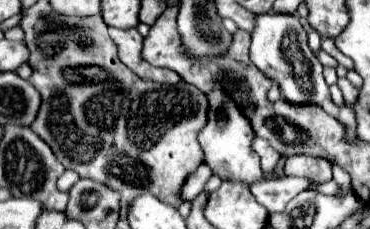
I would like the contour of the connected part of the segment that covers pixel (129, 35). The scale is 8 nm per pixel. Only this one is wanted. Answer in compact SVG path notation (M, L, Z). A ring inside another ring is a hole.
M109 28L109 36L119 48L119 58L121 62L131 68L139 78L151 80L151 82L165 82L165 84L177 84L179 76L171 70L165 68L155 68L147 64L141 58L141 46L143 46L143 36L131 28L131 30L119 30L119 28Z

